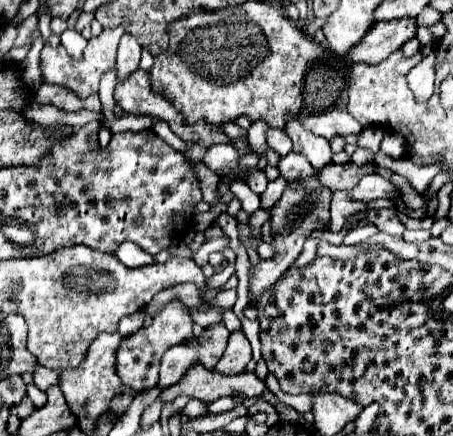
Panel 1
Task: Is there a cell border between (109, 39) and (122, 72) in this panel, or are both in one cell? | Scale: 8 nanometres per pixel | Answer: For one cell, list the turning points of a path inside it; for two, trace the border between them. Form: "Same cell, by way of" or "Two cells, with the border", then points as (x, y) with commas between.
Two cells, with the border (115, 68), (116, 56), (118, 53), (118, 46), (121, 37), (126, 32), (128, 32)

